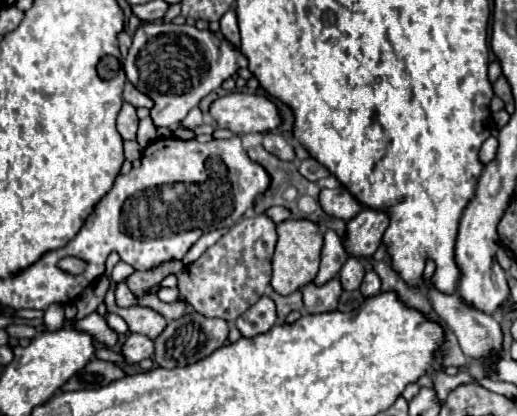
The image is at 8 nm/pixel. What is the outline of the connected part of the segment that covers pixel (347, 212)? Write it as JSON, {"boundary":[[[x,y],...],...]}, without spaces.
{"boundary":[[[324,188],[320,192],[320,206],[324,208],[326,214],[342,220],[352,220],[362,210],[362,204],[346,188],[336,188],[336,190]]]}

